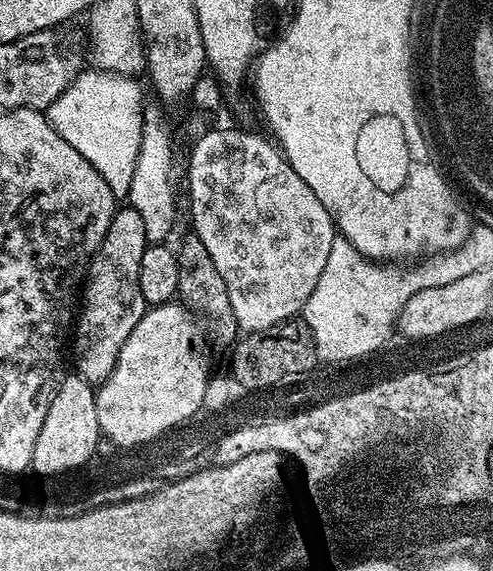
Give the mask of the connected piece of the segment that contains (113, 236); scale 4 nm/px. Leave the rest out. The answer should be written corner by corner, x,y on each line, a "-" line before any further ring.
119,206
108,233
104,233
104,241
88,264
84,294
72,331
72,359
78,362
77,374
92,385
101,384
112,373
124,343
148,310
144,293
140,293
140,257
144,257
147,246
143,218
132,206

